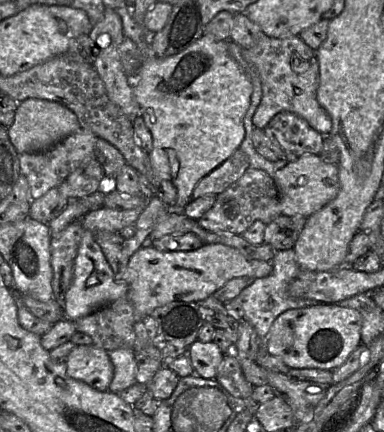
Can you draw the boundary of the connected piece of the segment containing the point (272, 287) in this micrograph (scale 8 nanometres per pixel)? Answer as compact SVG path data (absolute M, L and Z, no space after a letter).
M293 248L288 250L277 251L275 256L271 260L271 264L272 264L272 272L270 275L266 277L256 278L253 281L253 283L247 286L246 288L244 288L243 291L237 297L245 313L244 319L248 320L252 324L258 337L262 340L262 342L264 341L264 338L267 335L274 320L283 312L295 308L303 308L318 304L324 304L324 303L319 303L315 300L293 298L288 294L289 284L299 275L299 273L302 270L299 264L297 263L295 251L293 250Z

